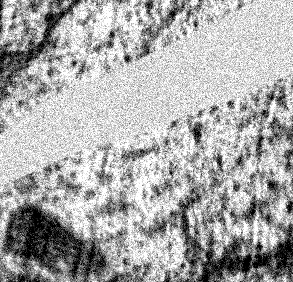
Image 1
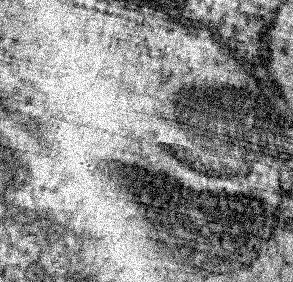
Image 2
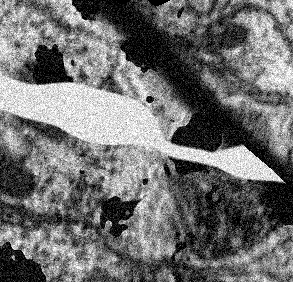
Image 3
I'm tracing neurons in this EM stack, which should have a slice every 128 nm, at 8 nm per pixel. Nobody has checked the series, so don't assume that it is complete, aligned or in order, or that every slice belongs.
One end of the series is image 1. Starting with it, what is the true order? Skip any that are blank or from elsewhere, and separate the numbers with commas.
1, 3, 2

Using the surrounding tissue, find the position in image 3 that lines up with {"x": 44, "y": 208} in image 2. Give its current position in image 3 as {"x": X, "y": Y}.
{"x": 64, "y": 212}

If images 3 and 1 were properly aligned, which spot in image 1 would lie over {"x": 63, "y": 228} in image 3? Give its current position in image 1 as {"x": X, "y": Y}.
{"x": 240, "y": 272}

